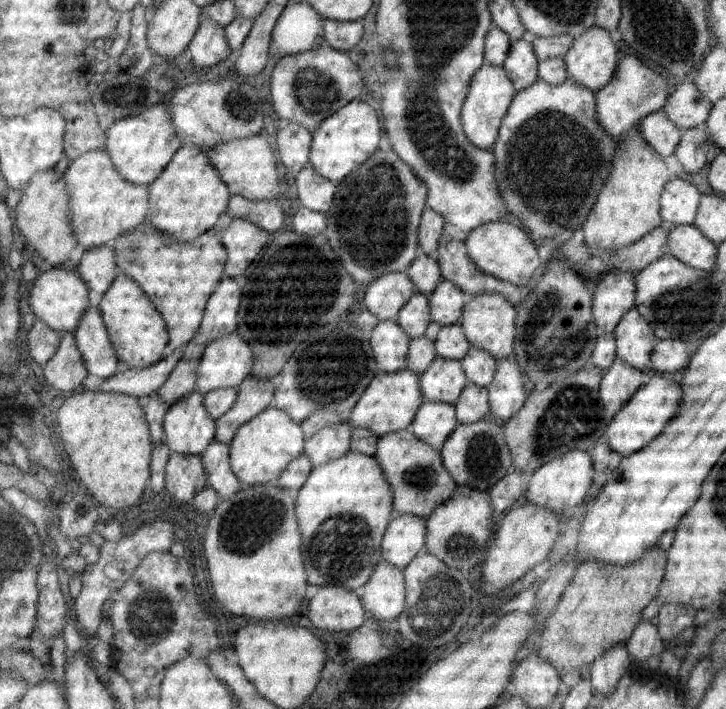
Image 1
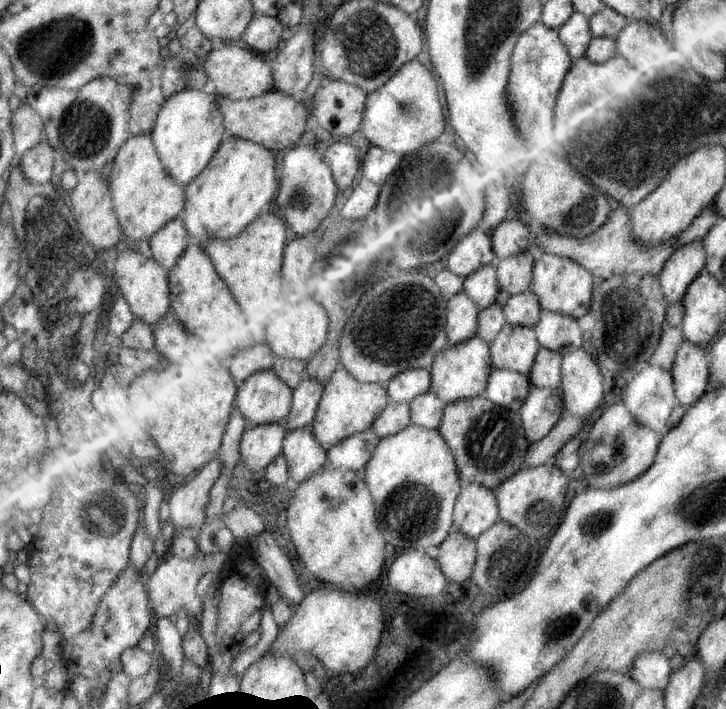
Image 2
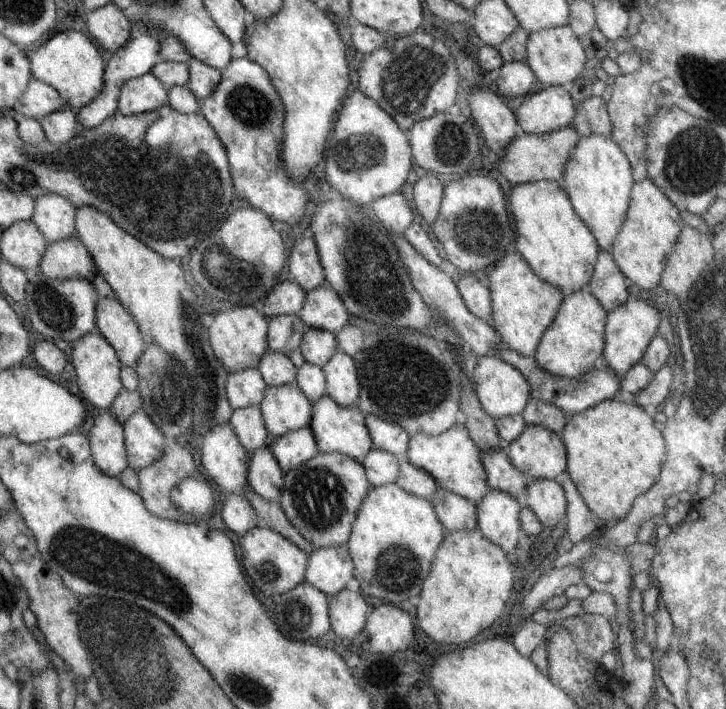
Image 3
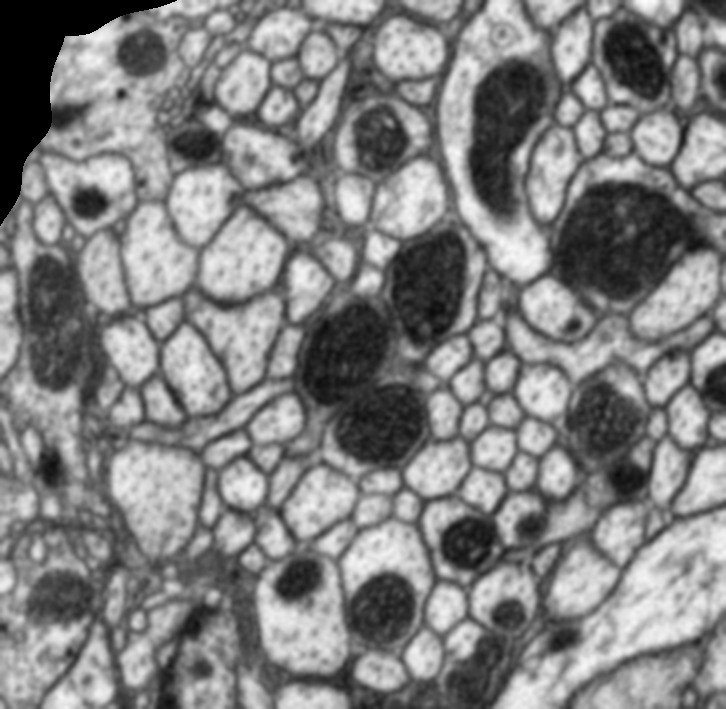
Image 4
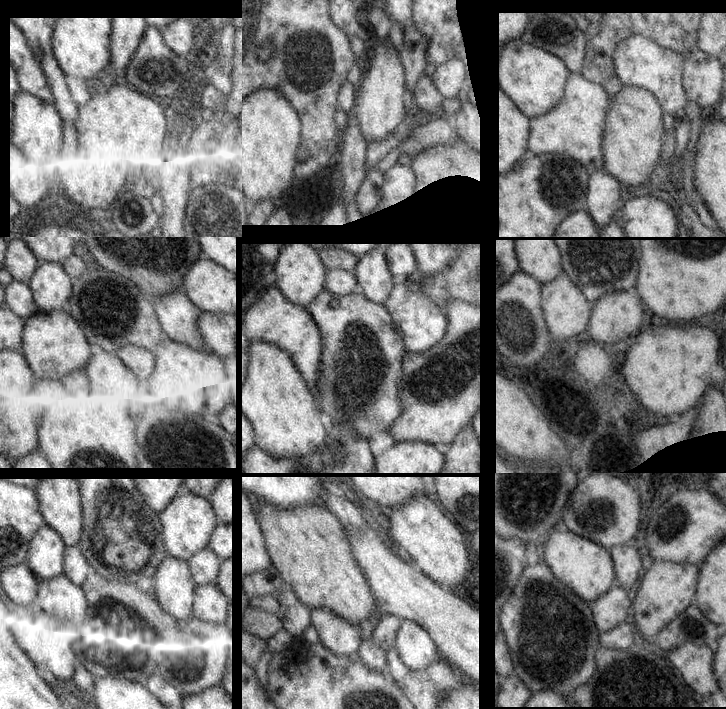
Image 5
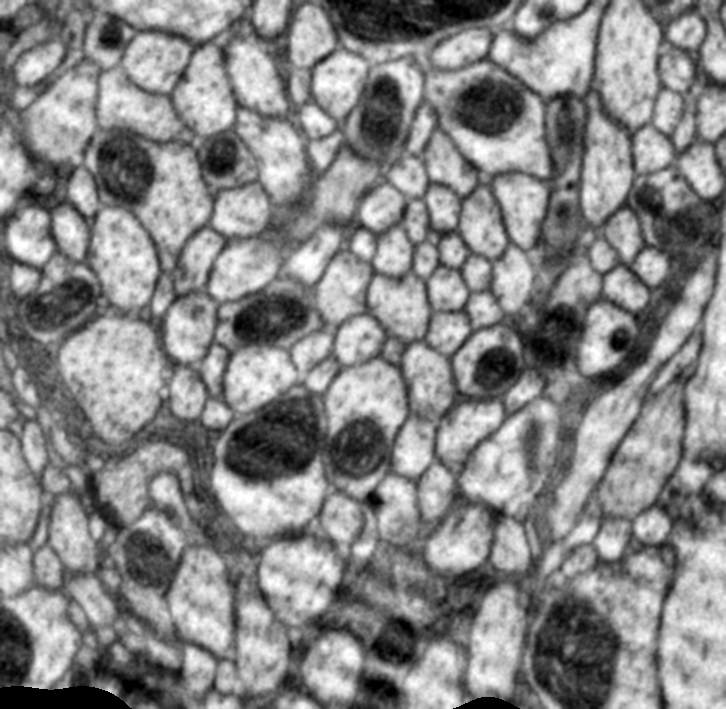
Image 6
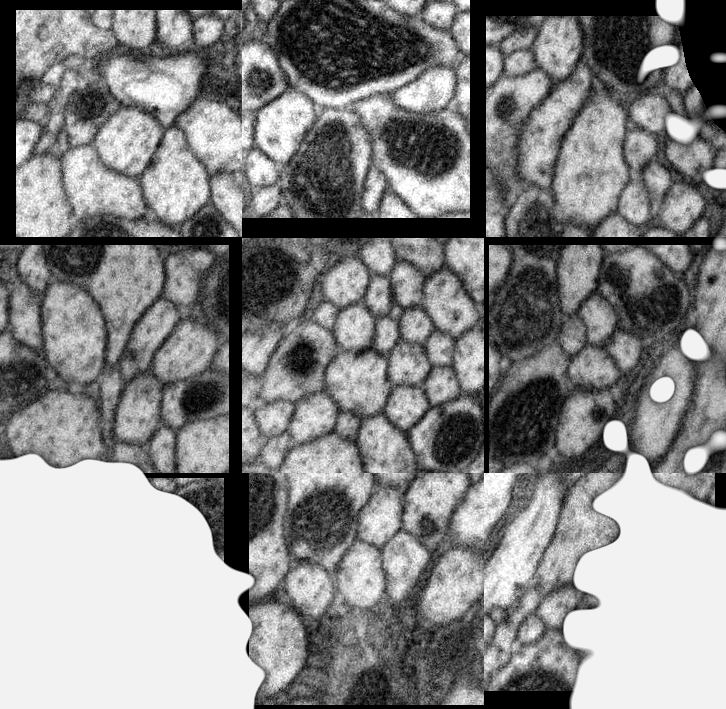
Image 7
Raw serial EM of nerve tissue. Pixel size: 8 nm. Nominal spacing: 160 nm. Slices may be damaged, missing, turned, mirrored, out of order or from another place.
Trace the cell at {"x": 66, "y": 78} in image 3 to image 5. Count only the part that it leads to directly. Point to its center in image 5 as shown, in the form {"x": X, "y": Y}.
{"x": 274, "y": 319}

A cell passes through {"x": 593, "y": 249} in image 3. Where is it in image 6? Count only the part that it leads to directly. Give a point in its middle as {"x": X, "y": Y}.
{"x": 204, "y": 100}

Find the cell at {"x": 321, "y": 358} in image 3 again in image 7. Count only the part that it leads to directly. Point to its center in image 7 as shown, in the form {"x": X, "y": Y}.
{"x": 379, "y": 299}

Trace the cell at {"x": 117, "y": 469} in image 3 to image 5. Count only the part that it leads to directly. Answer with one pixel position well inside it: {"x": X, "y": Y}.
{"x": 60, "y": 596}

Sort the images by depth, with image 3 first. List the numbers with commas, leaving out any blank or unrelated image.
3, 2, 4, 1, 5, 7, 6

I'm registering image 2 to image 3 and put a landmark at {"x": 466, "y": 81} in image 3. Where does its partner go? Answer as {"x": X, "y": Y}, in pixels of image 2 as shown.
{"x": 313, "y": 45}

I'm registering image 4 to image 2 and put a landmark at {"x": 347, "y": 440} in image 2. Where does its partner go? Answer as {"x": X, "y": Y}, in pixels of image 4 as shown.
{"x": 320, "y": 539}

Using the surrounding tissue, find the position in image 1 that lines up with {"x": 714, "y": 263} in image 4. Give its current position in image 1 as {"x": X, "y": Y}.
{"x": 652, "y": 194}

